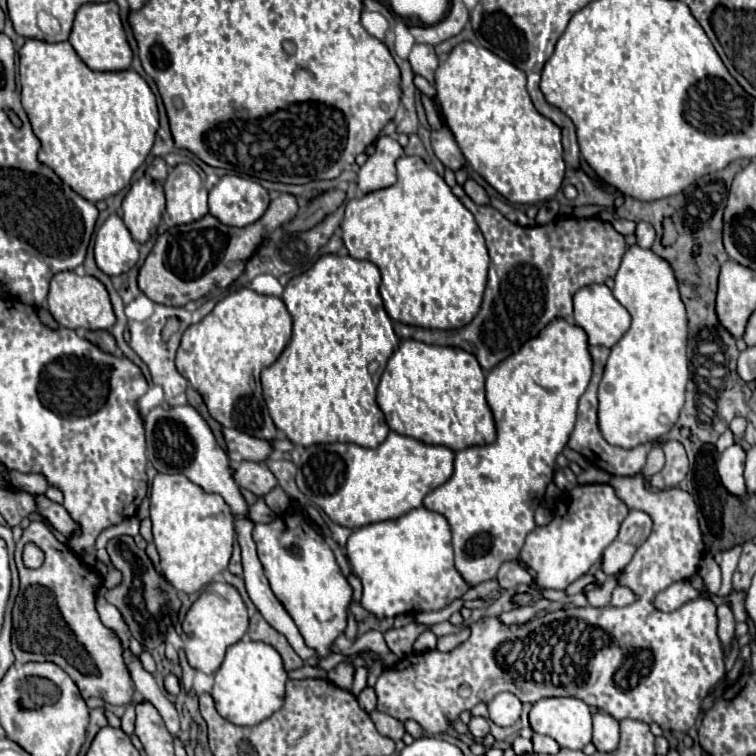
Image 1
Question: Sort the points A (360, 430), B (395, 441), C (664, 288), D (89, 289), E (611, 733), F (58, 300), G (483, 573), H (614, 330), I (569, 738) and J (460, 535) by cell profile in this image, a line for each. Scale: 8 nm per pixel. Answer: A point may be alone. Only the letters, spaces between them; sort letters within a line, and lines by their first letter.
A
B
C
D F
E
G J
H
I

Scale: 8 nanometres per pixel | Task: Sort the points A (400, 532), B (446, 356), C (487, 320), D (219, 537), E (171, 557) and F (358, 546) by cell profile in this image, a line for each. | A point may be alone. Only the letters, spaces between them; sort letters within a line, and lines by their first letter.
A F
B
C
D E

